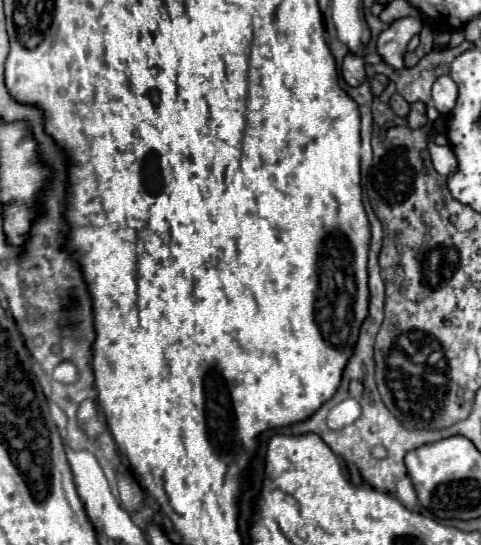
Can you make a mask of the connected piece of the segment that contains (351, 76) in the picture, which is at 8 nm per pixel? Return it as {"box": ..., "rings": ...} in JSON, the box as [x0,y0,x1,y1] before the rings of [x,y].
{"box":[341,53,365,85],"rings":[[[347,53],[343,59],[343,65],[341,65],[343,79],[349,85],[361,85],[365,81],[365,67],[363,65],[365,65],[363,57],[359,57],[355,53]]]}

